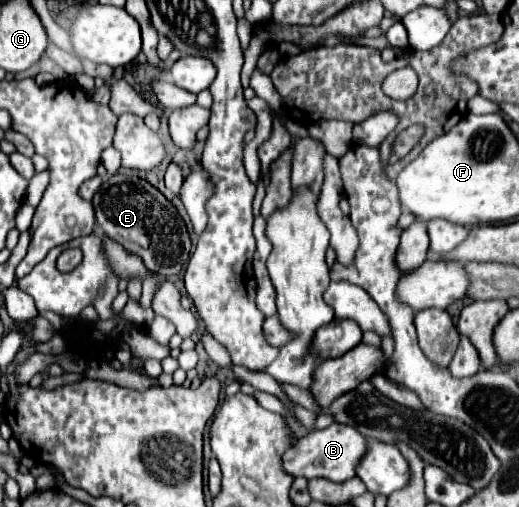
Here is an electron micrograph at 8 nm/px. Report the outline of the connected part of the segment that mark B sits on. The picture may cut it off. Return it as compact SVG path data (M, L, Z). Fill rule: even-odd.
M330 424L324 430L312 430L308 436L296 442L296 446L288 448L282 456L282 466L292 476L304 478L328 478L332 482L346 482L356 476L356 468L368 452L368 440L346 424Z

